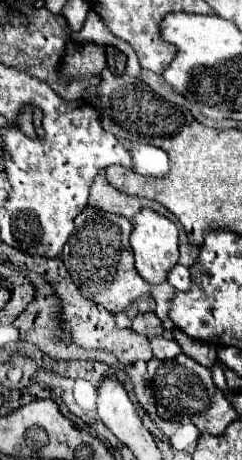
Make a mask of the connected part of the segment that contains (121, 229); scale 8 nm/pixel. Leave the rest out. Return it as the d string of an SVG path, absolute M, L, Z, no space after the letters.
M88 205L76 219L74 219L74 231L68 239L68 243L64 245L64 253L62 253L62 261L72 277L72 281L76 283L76 287L80 289L80 293L86 299L92 299L94 303L100 303L102 307L106 307L110 313L120 313L124 311L136 297L150 293L156 302L156 315L160 319L168 319L168 311L172 307L172 293L174 287L164 281L156 287L150 287L150 283L144 283L144 279L140 279L136 267L134 267L134 259L132 259L132 249L130 249L130 233L132 233L132 223L116 213L108 213L108 211L100 211L92 205Z

